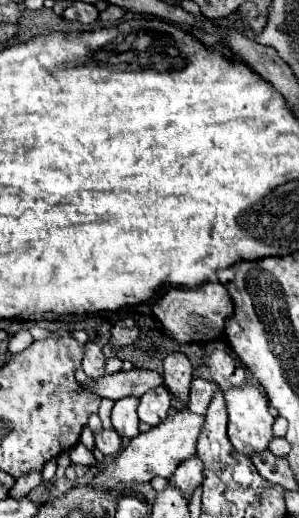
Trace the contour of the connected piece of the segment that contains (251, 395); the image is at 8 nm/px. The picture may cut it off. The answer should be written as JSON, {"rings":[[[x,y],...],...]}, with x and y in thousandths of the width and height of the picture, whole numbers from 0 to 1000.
{"rings":[[[856,739],[816,743],[816,751],[763,751],[749,755],[756,782],[763,782],[763,844],[783,859],[783,867],[823,882],[843,882],[849,875],[876,875],[896,867],[896,855],[910,851],[910,820],[916,805],[896,797],[896,774],[876,759],[876,751]]]}

